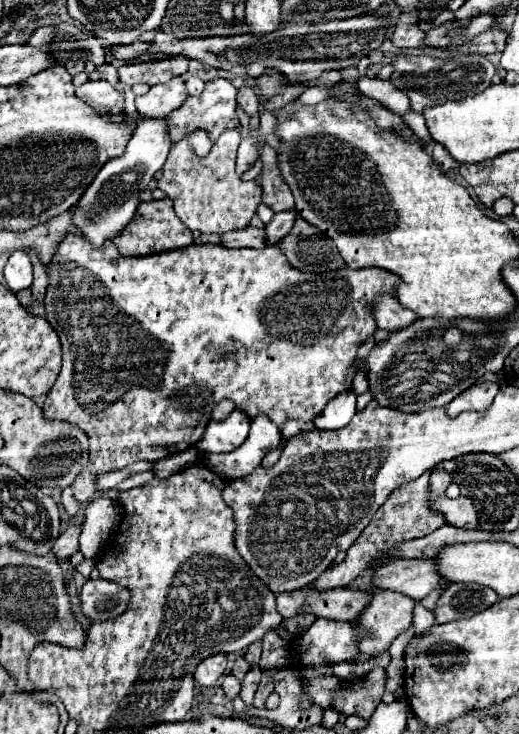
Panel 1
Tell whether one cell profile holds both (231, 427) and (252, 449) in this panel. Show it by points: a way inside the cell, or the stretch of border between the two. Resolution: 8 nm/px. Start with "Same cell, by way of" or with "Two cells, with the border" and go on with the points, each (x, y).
Two cells, with the border (205, 456), (212, 453), (231, 453), (239, 449), (240, 445), (243, 445), (244, 441), (248, 438), (250, 420)

